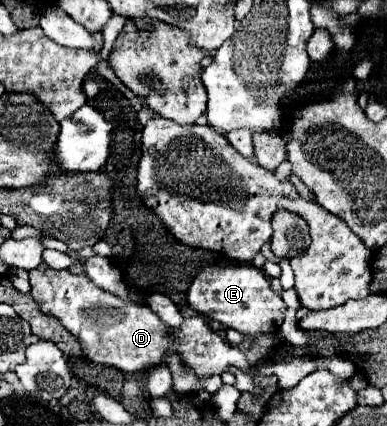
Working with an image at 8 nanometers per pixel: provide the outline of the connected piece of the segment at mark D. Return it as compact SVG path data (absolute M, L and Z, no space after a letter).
M45 263L29 271L29 279L31 279L31 295L39 303L41 311L47 315L55 315L63 323L63 327L79 339L85 357L89 361L111 365L127 373L137 373L163 365L169 353L179 353L183 365L193 369L193 373L199 379L211 375L223 375L235 367L247 375L261 375L261 377L275 375L277 385L281 389L295 387L305 375L313 373L315 369L329 369L331 373L345 379L355 375L357 371L355 363L347 357L295 357L289 361L283 359L253 367L243 351L239 351L237 347L229 345L223 337L219 337L209 327L209 323L199 315L183 319L183 323L177 329L169 327L151 311L149 305L115 297L99 289L87 275L73 275L67 269L55 271L49 269Z

